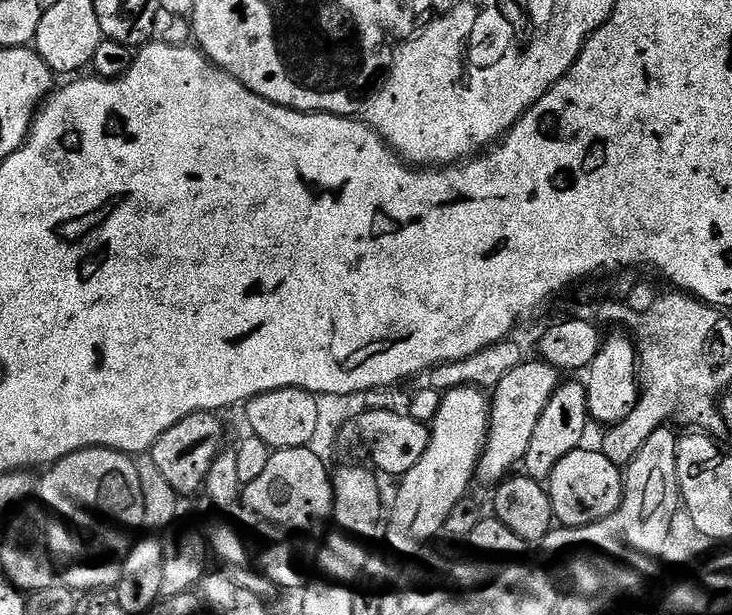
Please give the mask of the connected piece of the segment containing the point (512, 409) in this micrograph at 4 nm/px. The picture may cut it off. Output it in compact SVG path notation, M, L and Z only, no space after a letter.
M541 358L525 359L498 382L490 396L492 421L488 427L488 441L480 456L480 465L476 468L479 483L495 486L515 469L512 468L515 464L517 467L523 461L530 446L530 437L534 435L534 426L538 426L538 418L542 418L546 402L550 402L561 382L561 373Z

